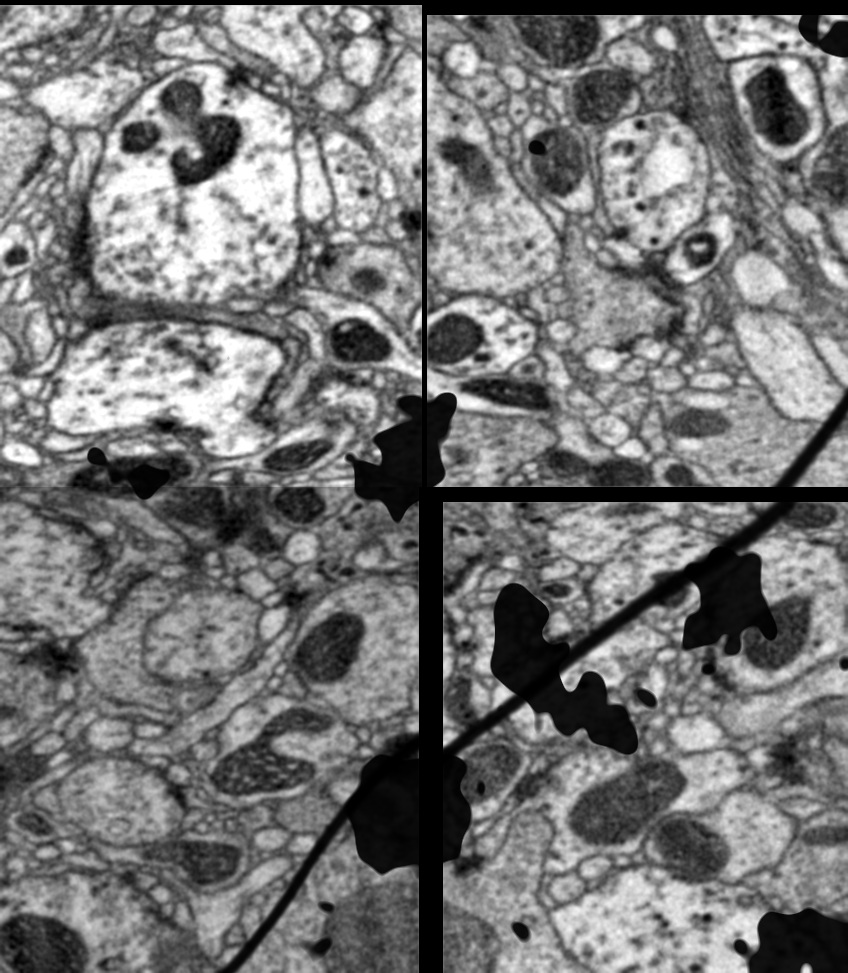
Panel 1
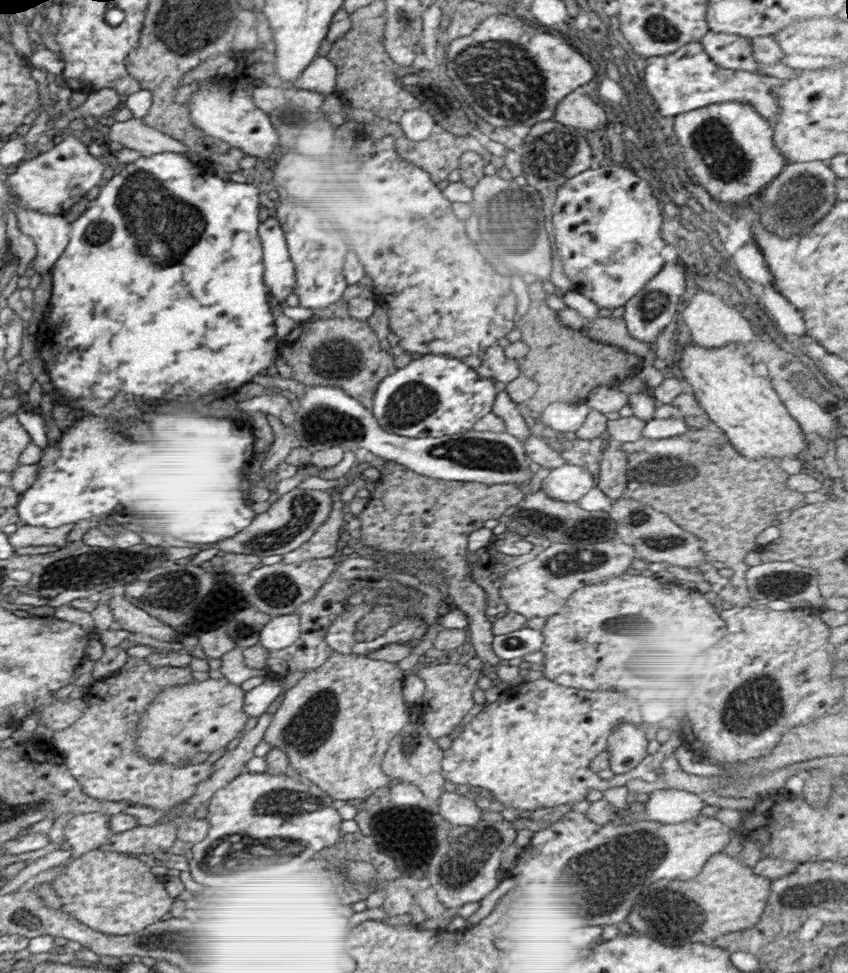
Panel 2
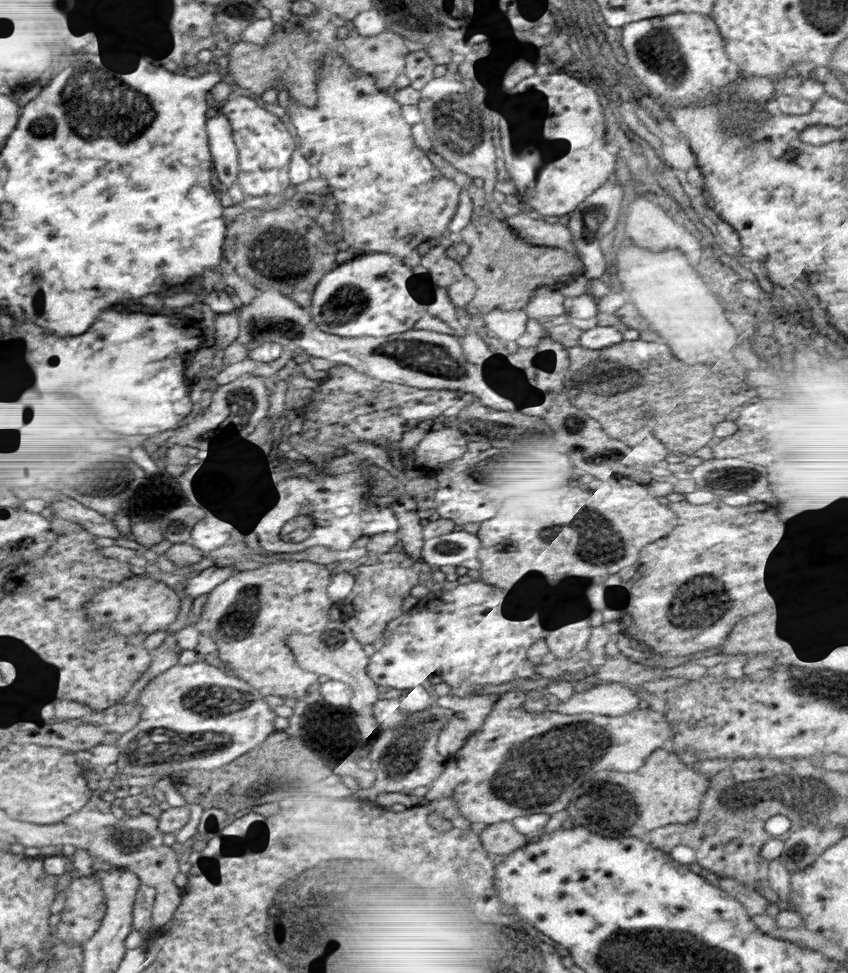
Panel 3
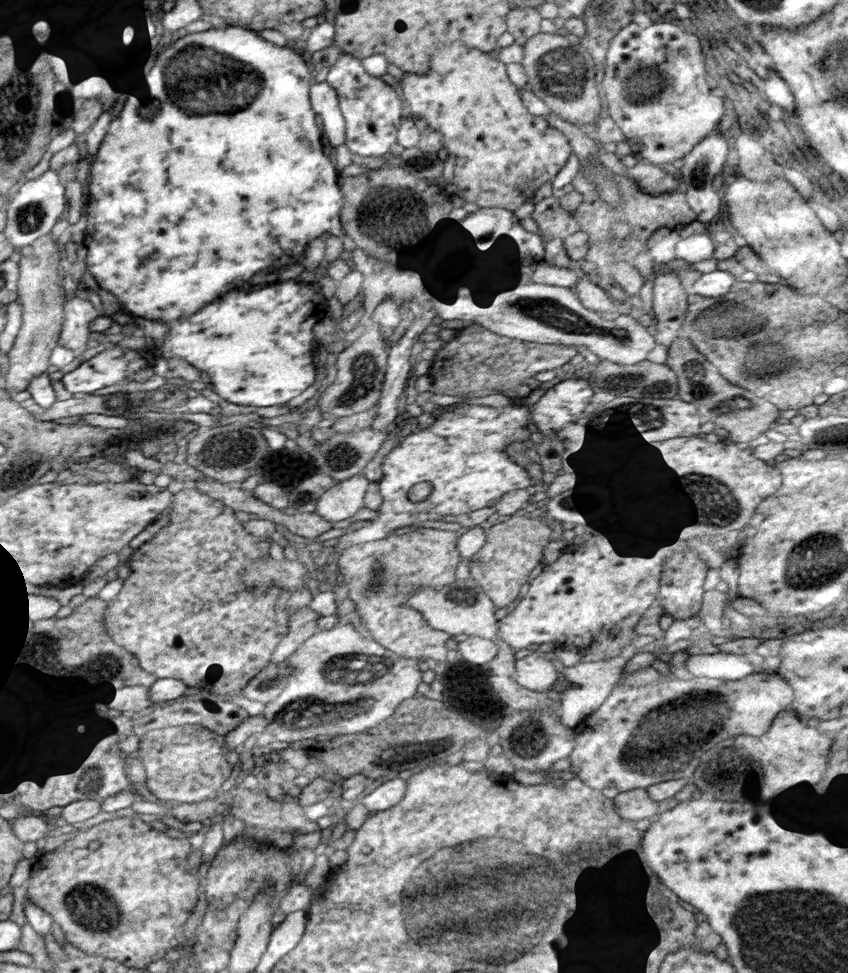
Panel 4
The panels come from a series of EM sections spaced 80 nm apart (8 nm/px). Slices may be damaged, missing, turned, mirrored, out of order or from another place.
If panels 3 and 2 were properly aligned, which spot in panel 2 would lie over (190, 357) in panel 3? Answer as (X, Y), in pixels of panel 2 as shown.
(250, 462)

